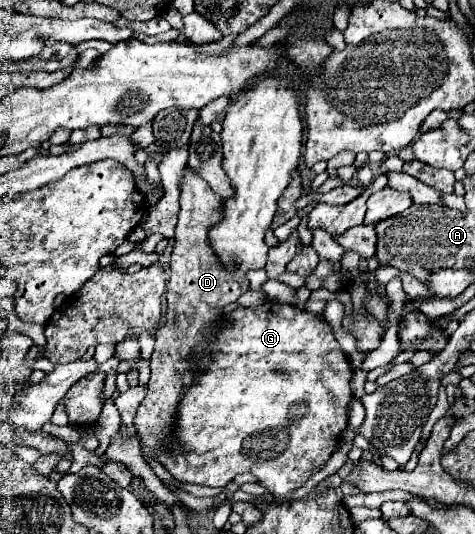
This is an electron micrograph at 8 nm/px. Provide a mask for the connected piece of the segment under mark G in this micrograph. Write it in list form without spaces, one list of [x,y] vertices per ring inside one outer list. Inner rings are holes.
[[[264,301],[262,305],[258,307],[238,307],[234,313],[230,315],[224,315],[220,319],[220,325],[222,329],[216,333],[216,341],[214,343],[204,343],[204,345],[198,345],[194,349],[194,359],[198,361],[196,369],[204,371],[204,375],[200,377],[200,381],[196,381],[186,393],[184,397],[180,399],[180,405],[178,405],[178,421],[176,421],[176,441],[178,445],[186,451],[186,455],[170,455],[170,451],[160,451],[156,453],[158,455],[158,461],[170,471],[170,475],[174,479],[178,479],[180,483],[196,483],[196,485],[208,485],[208,487],[224,487],[226,483],[230,483],[238,473],[252,473],[258,483],[274,497],[288,497],[292,491],[300,489],[314,473],[318,473],[326,461],[330,459],[330,455],[338,449],[340,445],[340,435],[342,431],[346,429],[348,425],[348,407],[350,407],[350,401],[354,399],[352,395],[352,387],[350,387],[350,381],[352,381],[352,365],[348,361],[348,357],[344,357],[344,351],[340,349],[336,337],[334,337],[334,331],[332,327],[324,321],[322,315],[314,315],[314,313],[308,313],[308,311],[298,311],[294,305],[284,305],[284,303],[278,303],[278,301]],[[230,317],[232,319],[232,327],[226,327],[224,325],[224,319]]]

